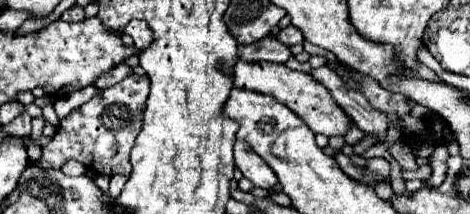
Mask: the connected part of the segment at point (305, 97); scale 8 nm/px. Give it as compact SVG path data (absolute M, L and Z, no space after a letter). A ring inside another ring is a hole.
M237 61L235 63L235 75L233 75L233 83L239 89L251 89L251 91L259 91L259 93L269 93L273 95L277 101L281 101L283 105L289 105L289 109L299 115L313 133L323 133L327 137L333 135L345 135L351 119L345 115L345 111L335 103L333 95L327 91L325 85L321 85L317 79L313 79L307 73L301 71L293 71L285 65L275 65L275 63L245 63L245 61Z

